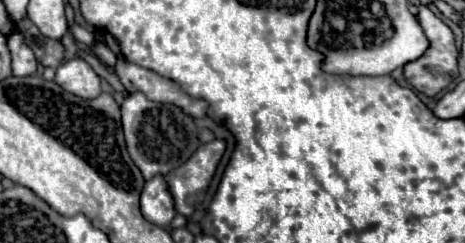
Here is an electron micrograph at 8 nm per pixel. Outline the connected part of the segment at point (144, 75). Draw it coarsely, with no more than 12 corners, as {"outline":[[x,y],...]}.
{"outline":[[120,57],[116,75],[130,93],[172,103],[206,117],[206,103],[188,97],[170,79]]}

